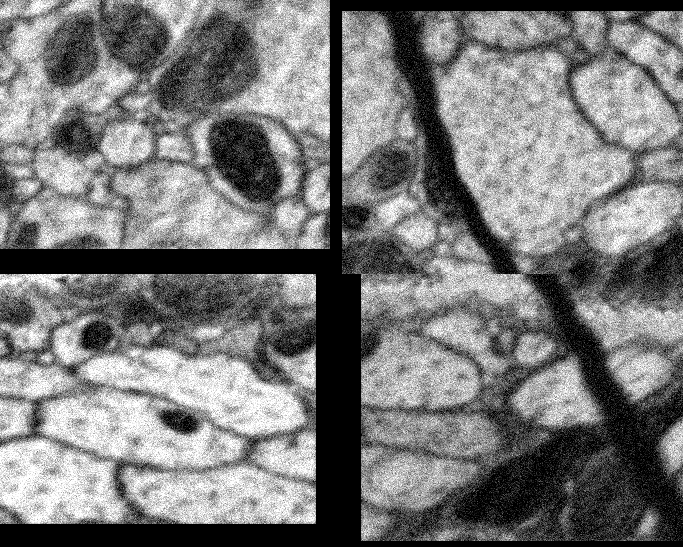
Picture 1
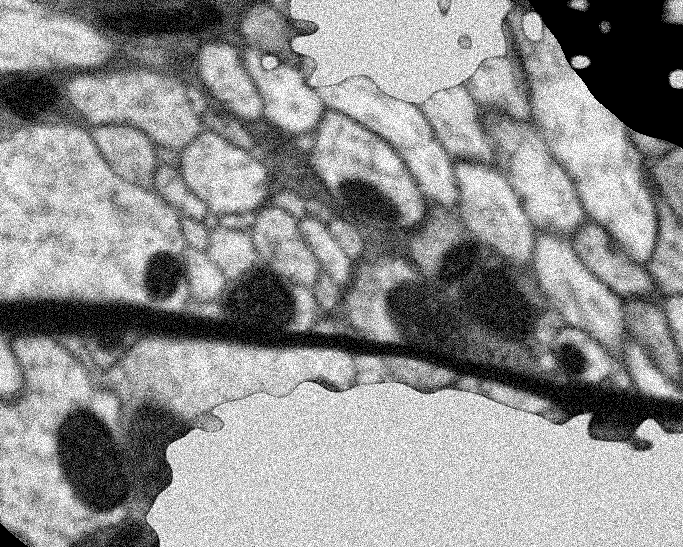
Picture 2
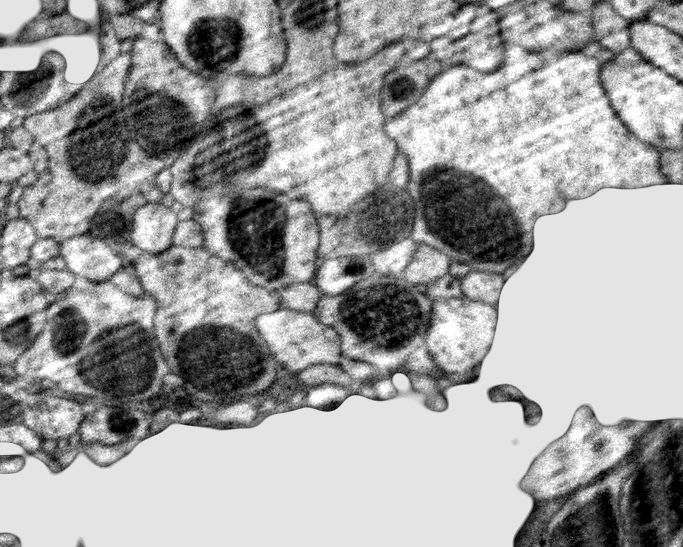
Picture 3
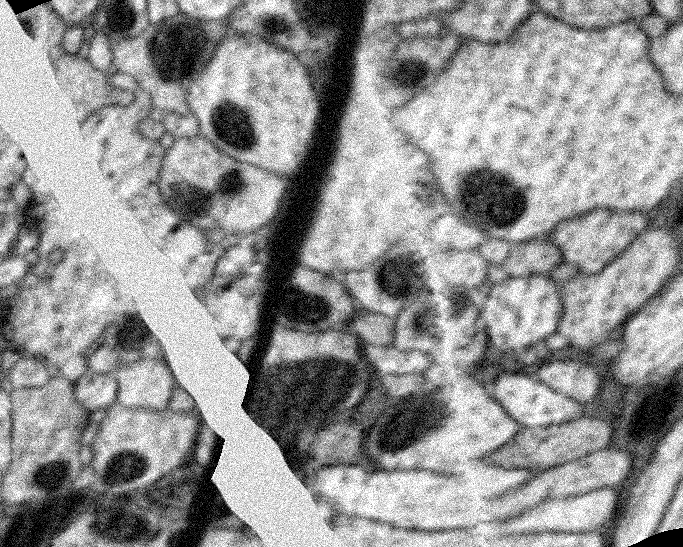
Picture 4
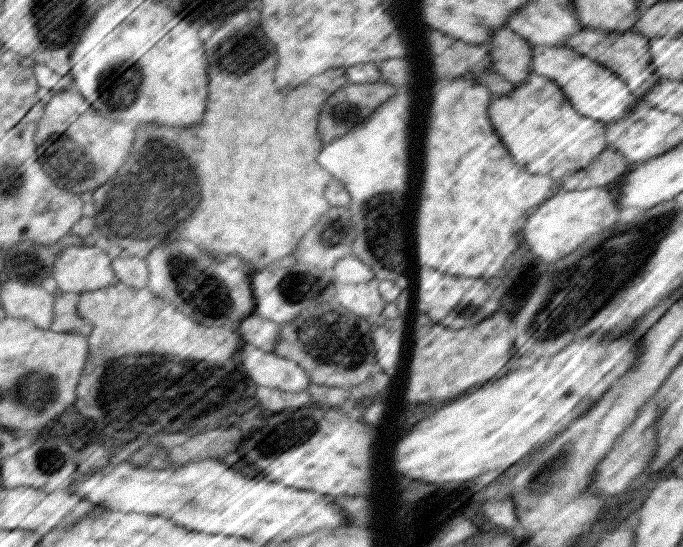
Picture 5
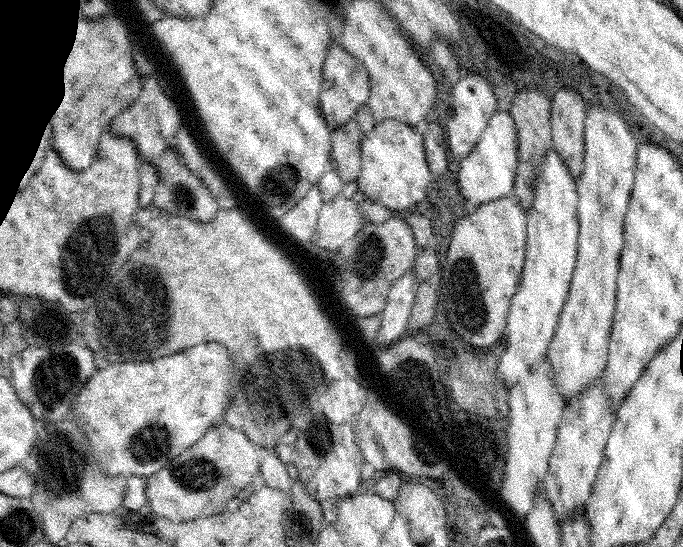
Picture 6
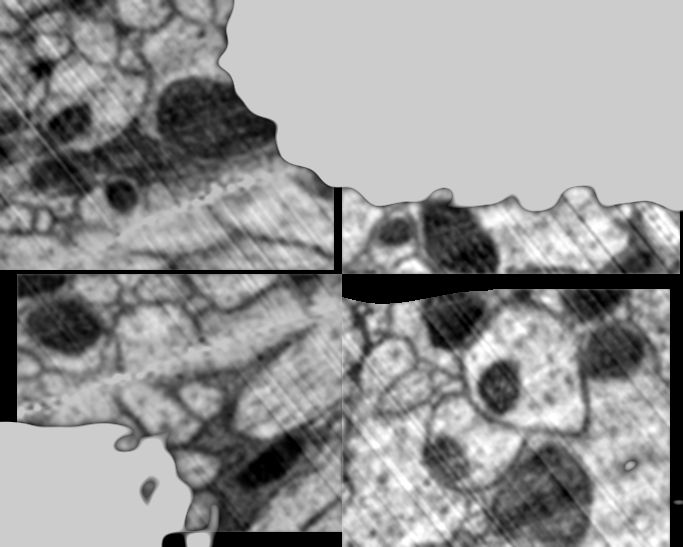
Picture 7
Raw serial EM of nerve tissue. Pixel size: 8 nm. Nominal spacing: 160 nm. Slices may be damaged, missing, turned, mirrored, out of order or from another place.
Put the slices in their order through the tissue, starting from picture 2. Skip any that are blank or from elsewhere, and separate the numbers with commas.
2, 6, 4, 7, 5, 1, 3

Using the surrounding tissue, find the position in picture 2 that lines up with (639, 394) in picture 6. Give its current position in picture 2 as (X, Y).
(564, 147)

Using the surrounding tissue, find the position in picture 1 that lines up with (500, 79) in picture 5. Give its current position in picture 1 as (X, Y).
(598, 64)

